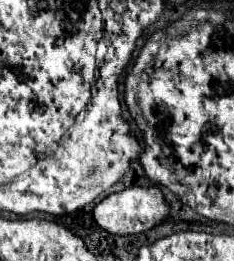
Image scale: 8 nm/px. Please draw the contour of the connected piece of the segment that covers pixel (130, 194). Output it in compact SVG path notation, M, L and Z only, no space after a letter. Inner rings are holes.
M128 187L124 191L112 193L108 195L104 201L100 201L94 211L92 211L92 219L96 221L96 225L112 235L134 235L134 233L144 233L148 229L152 229L154 225L158 225L166 213L170 211L168 203L164 201L164 195L160 191L160 187Z

